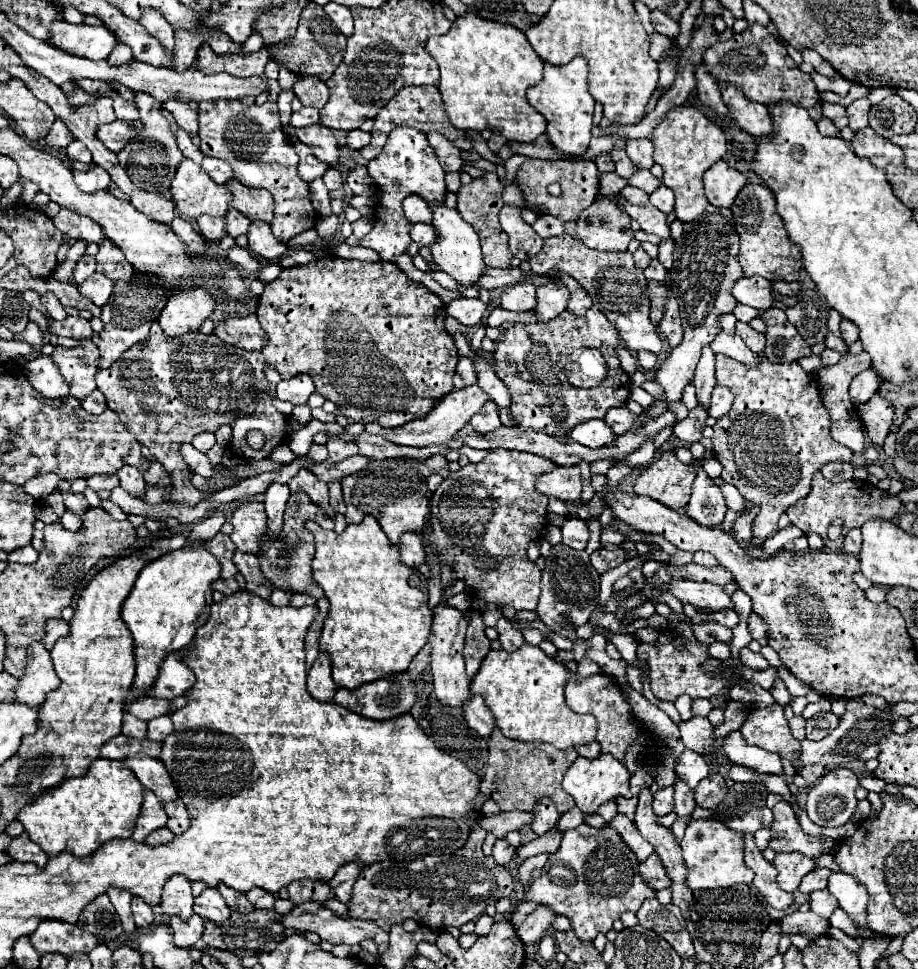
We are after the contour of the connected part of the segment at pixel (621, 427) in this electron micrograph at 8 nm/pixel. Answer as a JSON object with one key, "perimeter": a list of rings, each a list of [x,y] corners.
{"perimeter":[[[626,406],[620,408],[610,408],[604,416],[604,422],[612,428],[612,432],[616,434],[626,434],[632,426],[632,422],[636,420],[636,414],[632,414]]]}

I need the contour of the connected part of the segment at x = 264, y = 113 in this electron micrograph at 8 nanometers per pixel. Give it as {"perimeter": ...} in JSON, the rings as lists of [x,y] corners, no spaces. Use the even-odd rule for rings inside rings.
{"perimeter":[[[212,100],[200,104],[200,150],[206,156],[224,160],[232,170],[234,178],[250,188],[266,188],[274,196],[274,220],[272,234],[288,242],[290,238],[310,230],[316,224],[316,210],[308,198],[308,184],[298,176],[298,156],[292,142],[282,132],[278,120],[278,108],[274,102],[262,106],[242,106],[238,100]]]}

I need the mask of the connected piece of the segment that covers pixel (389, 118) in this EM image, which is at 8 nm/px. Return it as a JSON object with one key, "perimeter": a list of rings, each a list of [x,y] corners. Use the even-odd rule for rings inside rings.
{"perimeter":[[[408,86],[408,88],[402,88],[380,112],[378,116],[374,118],[374,128],[372,128],[372,142],[368,146],[364,146],[360,150],[360,154],[366,158],[366,160],[372,160],[380,154],[380,150],[384,148],[386,144],[386,138],[388,134],[398,128],[398,126],[408,126],[408,128],[416,128],[424,134],[436,130],[440,134],[444,134],[450,142],[456,142],[456,146],[460,150],[470,150],[470,140],[458,130],[452,126],[452,122],[448,120],[448,114],[446,114],[446,108],[444,108],[444,102],[442,102],[442,96],[438,92],[436,86]]]}

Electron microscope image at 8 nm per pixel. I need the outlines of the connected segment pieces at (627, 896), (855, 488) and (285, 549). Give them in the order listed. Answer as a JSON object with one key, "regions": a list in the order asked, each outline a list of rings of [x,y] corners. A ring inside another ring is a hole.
{"regions":[[[[580,824],[578,828],[566,830],[558,852],[548,856],[540,878],[532,882],[530,892],[518,912],[513,914],[511,923],[517,930],[536,904],[546,904],[570,920],[578,940],[592,942],[596,934],[608,932],[622,912],[638,912],[644,900],[654,898],[656,892],[640,876],[638,866],[640,862],[634,852],[624,844],[624,840],[620,840],[620,834],[616,834],[614,828]]],[[[818,470],[814,474],[814,480],[812,480],[812,492],[796,502],[794,506],[790,506],[786,510],[790,522],[794,526],[798,526],[804,534],[810,534],[810,532],[816,532],[822,536],[824,540],[824,546],[830,548],[830,550],[842,550],[842,536],[848,534],[850,528],[860,528],[864,524],[864,520],[870,520],[870,518],[886,518],[886,520],[894,520],[894,516],[898,516],[902,508],[902,502],[896,494],[890,494],[886,490],[880,490],[872,484],[866,484],[866,482],[858,482],[858,480],[846,480],[846,482],[830,482],[822,476],[822,472]],[[834,520],[842,520],[842,536],[838,540],[830,540],[828,538],[828,528]]],[[[294,492],[290,494],[292,498],[288,500],[288,508],[284,512],[284,524],[282,524],[282,532],[280,536],[270,536],[268,532],[260,538],[260,552],[256,554],[260,560],[260,568],[262,574],[266,576],[266,580],[272,582],[274,588],[280,590],[288,590],[288,592],[300,592],[300,594],[308,594],[312,598],[320,598],[324,596],[324,590],[316,584],[316,580],[312,580],[312,556],[314,556],[314,536],[312,532],[306,530],[306,522],[314,520],[318,522],[322,528],[326,530],[334,530],[334,520],[318,506],[312,504],[312,500],[308,500],[304,492]]]]}

